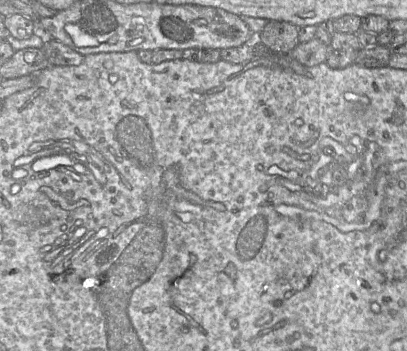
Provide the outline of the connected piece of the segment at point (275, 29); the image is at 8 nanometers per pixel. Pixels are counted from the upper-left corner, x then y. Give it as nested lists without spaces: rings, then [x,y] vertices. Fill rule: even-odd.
[[[270,20],[258,34],[258,41],[267,49],[267,53],[288,54],[299,44],[298,33],[299,27],[290,22]]]

